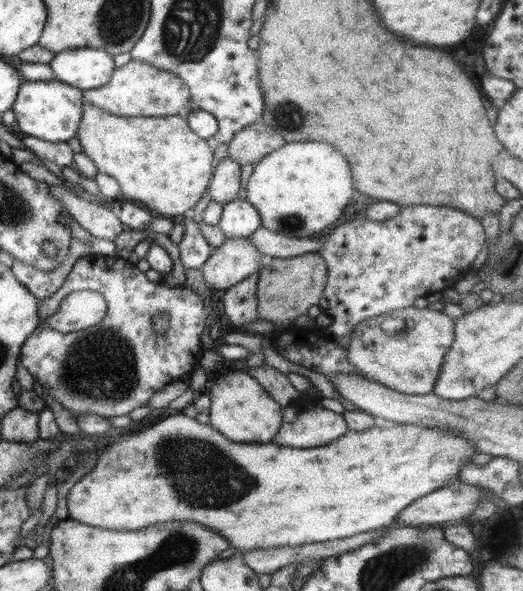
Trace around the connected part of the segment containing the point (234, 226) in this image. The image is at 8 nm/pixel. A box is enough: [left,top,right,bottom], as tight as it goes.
[218,199,262,238]

